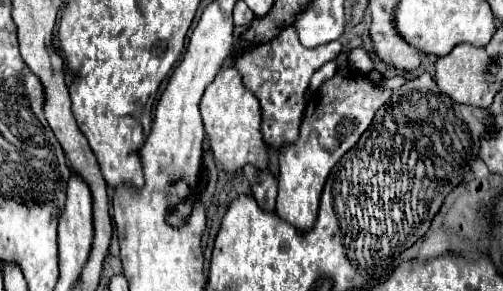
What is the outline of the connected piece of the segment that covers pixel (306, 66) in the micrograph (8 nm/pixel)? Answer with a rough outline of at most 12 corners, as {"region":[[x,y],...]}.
{"region":[[296,27],[234,57],[258,97],[262,139],[298,139],[316,69],[340,41],[302,47]]}

